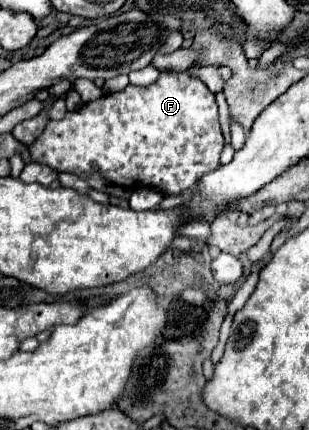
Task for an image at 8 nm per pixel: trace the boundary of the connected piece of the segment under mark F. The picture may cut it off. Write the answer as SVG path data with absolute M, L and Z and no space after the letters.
M181 71L161 73L159 79L149 87L127 85L123 91L103 95L97 101L69 111L61 121L49 121L43 133L27 149L35 163L49 165L57 173L65 171L81 179L99 175L107 183L119 187L145 187L173 195L193 187L201 175L217 169L223 145L225 139L219 125L215 95L201 79L191 77L187 71Z

